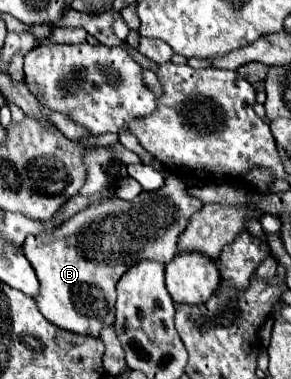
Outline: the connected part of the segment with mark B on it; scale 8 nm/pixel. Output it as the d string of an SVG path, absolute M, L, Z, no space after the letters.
M170 175L158 191L140 193L134 201L102 199L64 221L56 233L28 237L24 241L24 255L40 281L40 295L36 297L40 313L64 331L98 337L102 325L114 323L116 283L142 259L138 251L154 251L154 261L160 263L172 261L180 233L200 209L202 203L188 195L186 185L176 175Z

